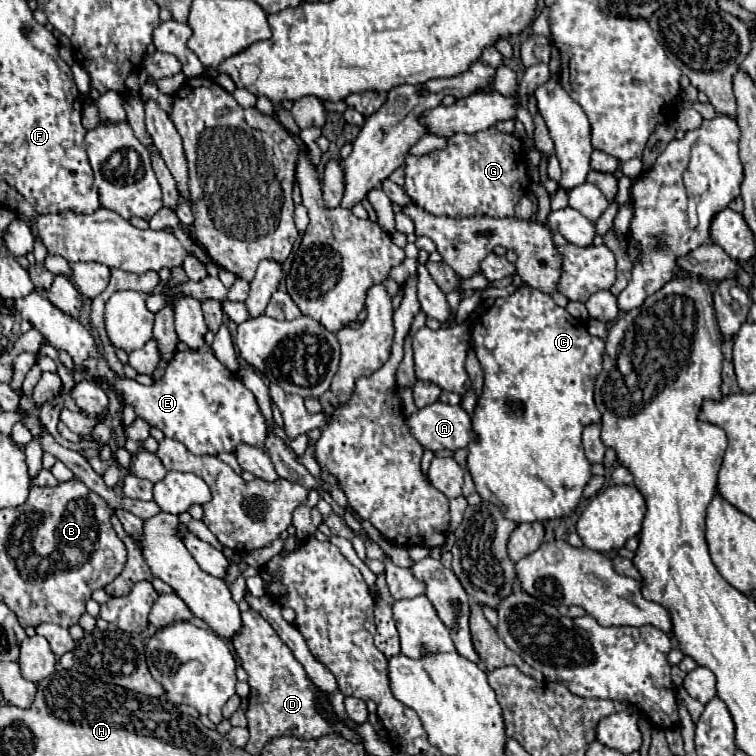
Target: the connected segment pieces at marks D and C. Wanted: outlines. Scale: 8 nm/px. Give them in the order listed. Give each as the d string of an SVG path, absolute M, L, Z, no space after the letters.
M254 610L242 612L242 628L232 638L232 644L240 658L242 668L250 676L248 678L250 704L246 710L248 732L250 732L246 750L250 754L260 754L264 744L278 736L296 736L296 738L312 740L312 738L320 738L336 732L348 742L360 740L358 732L354 732L340 720L328 720L324 716L324 712L332 714L330 702L326 702L324 710L318 710L318 704L326 700L326 694L310 682L310 678L306 676L306 670L302 668L302 664L298 664L292 650L280 640L280 636L270 626L270 622L258 616L258 612Z
M522 286L520 290L516 290L514 294L510 294L506 298L496 298L494 306L488 308L486 314L482 314L480 328L472 328L472 348L474 348L474 352L480 360L480 366L484 370L484 388L482 388L482 394L478 398L474 414L472 414L472 424L474 424L474 432L478 434L478 442L472 442L468 446L468 470L472 470L472 480L476 484L476 492L480 494L482 500L498 504L502 514L508 520L518 522L518 524L520 522L536 522L536 520L544 522L544 520L568 516L578 506L582 490L592 476L590 462L584 456L580 436L582 436L582 428L586 424L592 424L592 422L598 424L600 422L600 412L594 406L594 380L596 380L598 372L602 370L604 340L598 336L590 336L586 330L586 324L582 324L578 318L570 316L564 308L556 306L550 294L544 294L544 292L530 288L530 286Z

